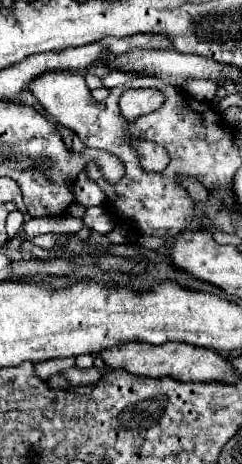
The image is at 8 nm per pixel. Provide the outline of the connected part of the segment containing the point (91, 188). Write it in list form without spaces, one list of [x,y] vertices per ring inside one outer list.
[[[82,172],[76,180],[78,184],[74,186],[74,196],[78,198],[76,202],[82,204],[84,208],[90,208],[90,206],[104,206],[106,204],[106,194],[104,190],[88,178],[86,172]]]

